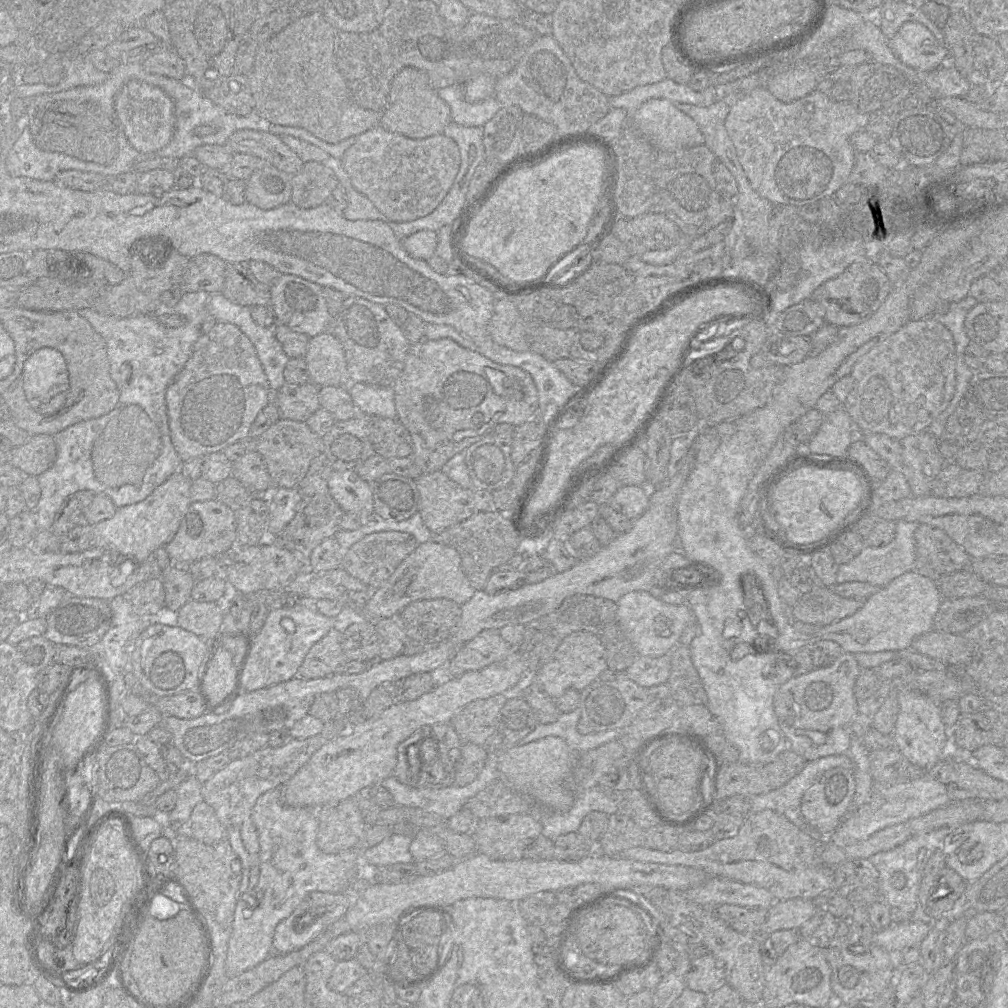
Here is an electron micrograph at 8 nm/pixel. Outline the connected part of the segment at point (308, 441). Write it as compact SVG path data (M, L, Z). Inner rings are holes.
M279 419L257 437L256 448L266 464L275 488L298 488L312 460L323 452L323 441L306 422Z

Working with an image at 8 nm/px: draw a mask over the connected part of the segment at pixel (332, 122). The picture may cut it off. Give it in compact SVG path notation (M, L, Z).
M319 10L297 19L296 21L288 25L286 28L284 28L281 32L261 44L256 55L254 68L248 75L251 92L256 102L254 114L256 114L262 119L269 121L274 125L303 128L308 132L312 133L317 138L330 144L338 144L348 139L349 137L359 136L372 128L380 126L382 112L364 109L357 105L353 100L351 92L347 87L347 84L338 68L338 65L334 58L334 41L338 32L339 30L334 28L326 20L323 12Z

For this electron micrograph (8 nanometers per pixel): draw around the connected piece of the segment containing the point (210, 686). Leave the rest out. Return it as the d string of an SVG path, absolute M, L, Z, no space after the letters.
M226 649L217 652L211 661L202 684L202 690L210 706L221 702L234 684L235 669Z

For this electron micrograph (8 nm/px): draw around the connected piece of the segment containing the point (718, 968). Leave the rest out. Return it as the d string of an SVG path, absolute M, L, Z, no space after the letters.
M708 953L691 959L685 976L685 986L691 990L710 994L726 983L721 963Z

